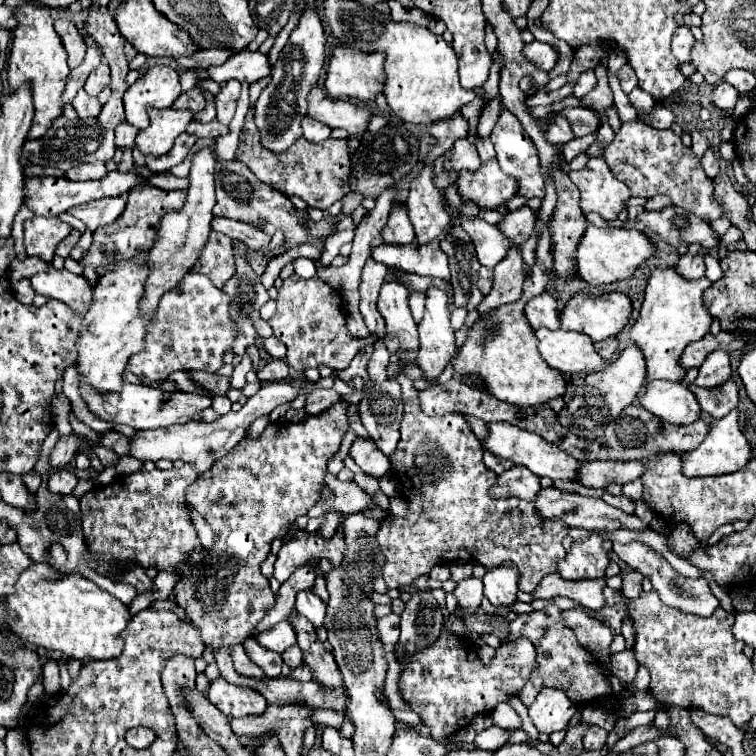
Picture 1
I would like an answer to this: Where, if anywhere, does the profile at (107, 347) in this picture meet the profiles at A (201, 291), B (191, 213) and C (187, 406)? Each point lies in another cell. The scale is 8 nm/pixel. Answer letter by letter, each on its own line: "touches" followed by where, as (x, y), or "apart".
A: touches (144, 343)
B: touches (143, 292)
C: touches (100, 392)

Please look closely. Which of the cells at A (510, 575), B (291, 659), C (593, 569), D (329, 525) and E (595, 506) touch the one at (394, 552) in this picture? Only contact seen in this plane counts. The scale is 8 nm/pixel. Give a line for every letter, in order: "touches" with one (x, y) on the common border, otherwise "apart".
A: touches (517, 577)
B: apart
C: touches (560, 560)
D: apart
E: touches (558, 519)

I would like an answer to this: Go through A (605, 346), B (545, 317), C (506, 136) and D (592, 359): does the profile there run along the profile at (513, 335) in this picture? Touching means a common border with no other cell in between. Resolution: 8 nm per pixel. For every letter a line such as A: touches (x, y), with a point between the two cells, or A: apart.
A: apart
B: touches (524, 310)
C: touches (544, 187)
D: touches (545, 360)

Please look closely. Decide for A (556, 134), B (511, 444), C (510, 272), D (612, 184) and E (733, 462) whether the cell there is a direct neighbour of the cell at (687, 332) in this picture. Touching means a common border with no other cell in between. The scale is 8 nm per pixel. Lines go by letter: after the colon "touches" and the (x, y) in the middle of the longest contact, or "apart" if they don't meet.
A: apart
B: apart
C: apart
D: apart
E: apart

